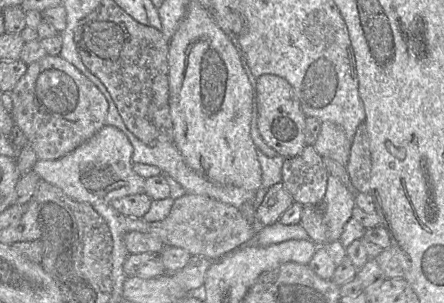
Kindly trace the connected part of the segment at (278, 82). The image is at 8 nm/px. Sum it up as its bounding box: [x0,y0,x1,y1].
[256,74,306,158]

